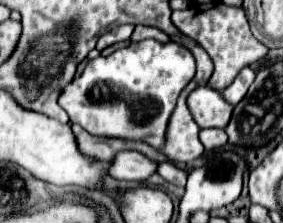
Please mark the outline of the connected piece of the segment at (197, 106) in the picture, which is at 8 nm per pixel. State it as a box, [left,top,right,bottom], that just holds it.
[186,85,232,129]

